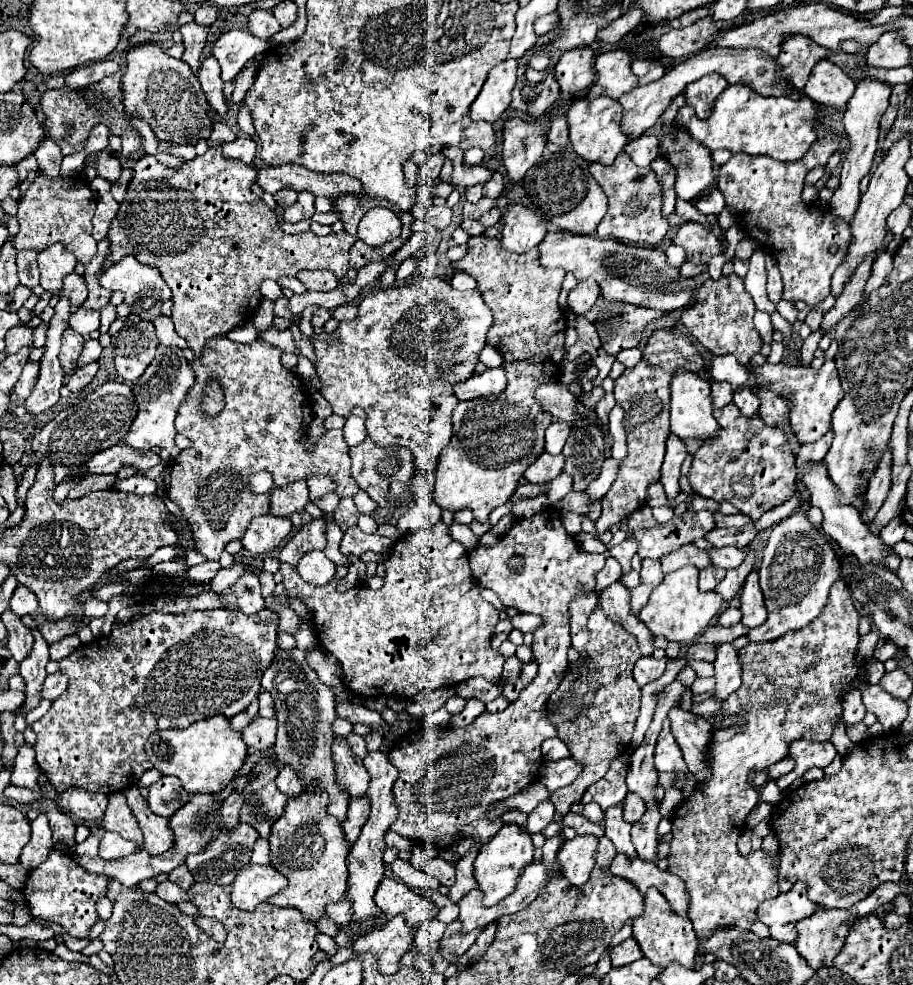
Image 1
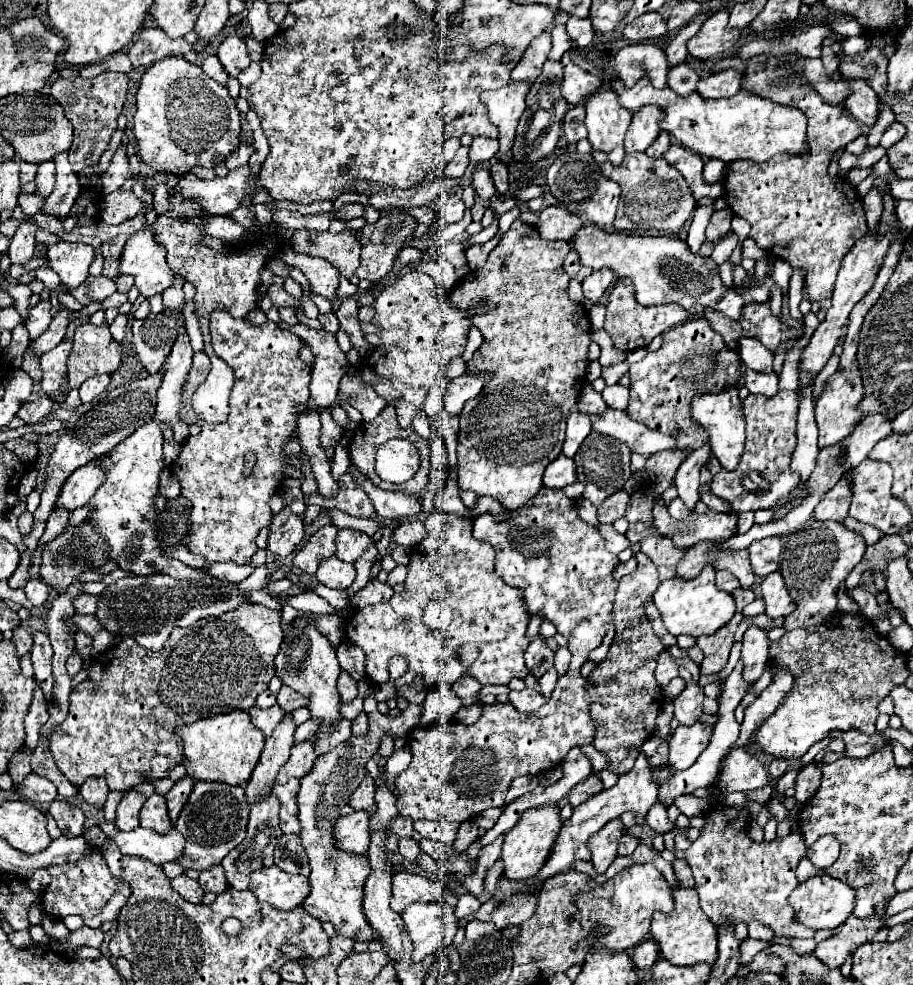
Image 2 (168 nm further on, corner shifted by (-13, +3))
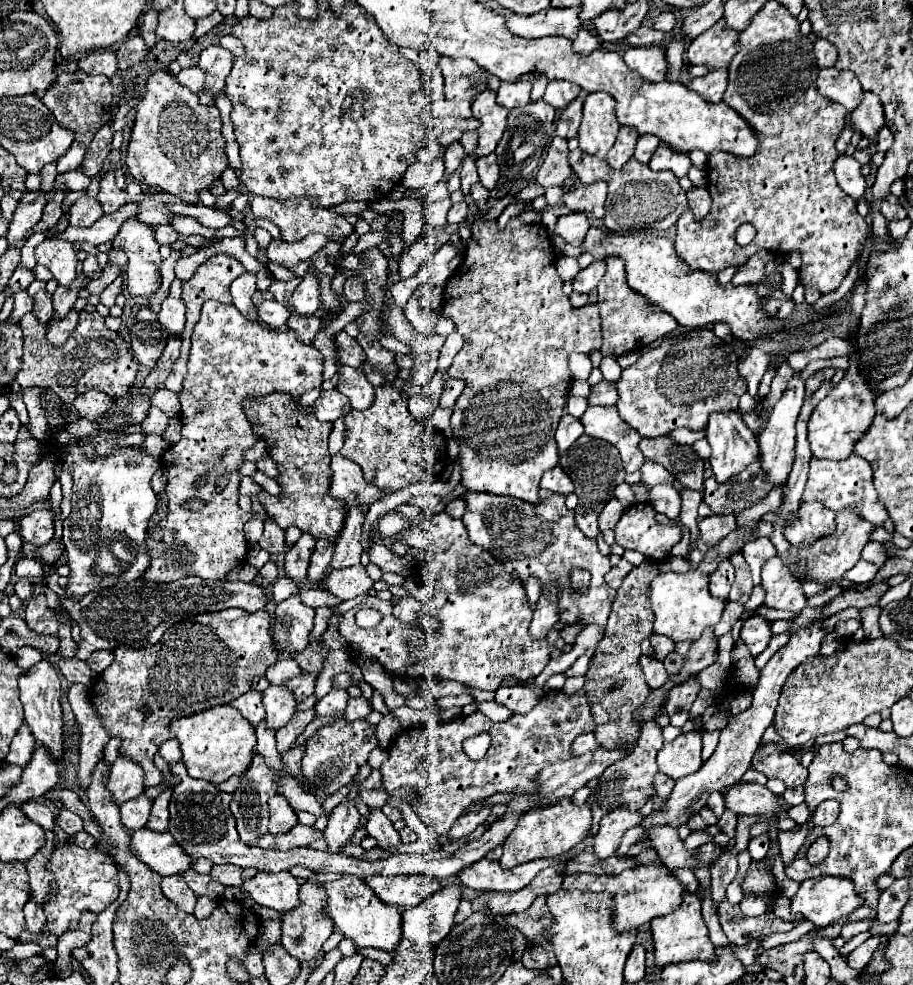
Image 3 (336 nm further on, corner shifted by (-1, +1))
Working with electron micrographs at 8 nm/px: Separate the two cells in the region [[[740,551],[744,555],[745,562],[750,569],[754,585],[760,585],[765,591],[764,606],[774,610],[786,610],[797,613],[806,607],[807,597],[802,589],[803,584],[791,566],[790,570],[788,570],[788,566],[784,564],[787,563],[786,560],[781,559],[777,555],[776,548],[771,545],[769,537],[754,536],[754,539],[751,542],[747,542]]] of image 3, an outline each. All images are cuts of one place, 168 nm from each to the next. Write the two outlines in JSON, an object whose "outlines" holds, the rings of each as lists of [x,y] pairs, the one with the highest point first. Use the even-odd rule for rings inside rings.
{"outlines":[[[[754,536],[754,539],[747,542],[740,551],[750,569],[754,585],[759,585],[761,583],[762,568],[767,561],[778,556],[775,546],[771,545],[769,537]]],[[[777,556],[767,561],[761,571],[761,588],[765,591],[764,606],[774,610],[800,612],[807,605],[800,579],[786,566],[786,560]]]]}

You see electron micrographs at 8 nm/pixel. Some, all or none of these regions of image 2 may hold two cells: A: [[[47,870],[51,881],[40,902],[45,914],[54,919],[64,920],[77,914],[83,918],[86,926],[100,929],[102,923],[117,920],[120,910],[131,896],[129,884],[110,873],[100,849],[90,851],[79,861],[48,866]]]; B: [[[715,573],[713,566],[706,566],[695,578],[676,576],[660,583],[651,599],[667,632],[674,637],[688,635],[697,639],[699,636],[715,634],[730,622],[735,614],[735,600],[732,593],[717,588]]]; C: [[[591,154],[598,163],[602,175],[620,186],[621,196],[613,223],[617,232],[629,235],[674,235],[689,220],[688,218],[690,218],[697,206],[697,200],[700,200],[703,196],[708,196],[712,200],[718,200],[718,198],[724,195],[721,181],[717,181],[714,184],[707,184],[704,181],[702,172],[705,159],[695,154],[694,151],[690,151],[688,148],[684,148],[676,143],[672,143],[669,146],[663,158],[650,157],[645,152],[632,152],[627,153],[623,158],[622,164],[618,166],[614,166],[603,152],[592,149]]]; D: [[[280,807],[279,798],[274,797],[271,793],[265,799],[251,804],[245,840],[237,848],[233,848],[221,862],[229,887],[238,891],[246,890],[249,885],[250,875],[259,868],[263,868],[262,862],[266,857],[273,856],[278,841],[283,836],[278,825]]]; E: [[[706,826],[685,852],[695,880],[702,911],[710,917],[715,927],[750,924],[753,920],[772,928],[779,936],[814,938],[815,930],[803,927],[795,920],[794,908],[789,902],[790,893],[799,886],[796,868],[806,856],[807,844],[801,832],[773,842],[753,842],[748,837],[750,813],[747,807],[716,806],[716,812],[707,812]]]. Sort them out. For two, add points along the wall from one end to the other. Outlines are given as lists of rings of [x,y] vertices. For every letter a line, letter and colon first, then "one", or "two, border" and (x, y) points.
A: one
B: one
C: two, border (662, 158), (681, 174), (696, 201)
D: one
E: one

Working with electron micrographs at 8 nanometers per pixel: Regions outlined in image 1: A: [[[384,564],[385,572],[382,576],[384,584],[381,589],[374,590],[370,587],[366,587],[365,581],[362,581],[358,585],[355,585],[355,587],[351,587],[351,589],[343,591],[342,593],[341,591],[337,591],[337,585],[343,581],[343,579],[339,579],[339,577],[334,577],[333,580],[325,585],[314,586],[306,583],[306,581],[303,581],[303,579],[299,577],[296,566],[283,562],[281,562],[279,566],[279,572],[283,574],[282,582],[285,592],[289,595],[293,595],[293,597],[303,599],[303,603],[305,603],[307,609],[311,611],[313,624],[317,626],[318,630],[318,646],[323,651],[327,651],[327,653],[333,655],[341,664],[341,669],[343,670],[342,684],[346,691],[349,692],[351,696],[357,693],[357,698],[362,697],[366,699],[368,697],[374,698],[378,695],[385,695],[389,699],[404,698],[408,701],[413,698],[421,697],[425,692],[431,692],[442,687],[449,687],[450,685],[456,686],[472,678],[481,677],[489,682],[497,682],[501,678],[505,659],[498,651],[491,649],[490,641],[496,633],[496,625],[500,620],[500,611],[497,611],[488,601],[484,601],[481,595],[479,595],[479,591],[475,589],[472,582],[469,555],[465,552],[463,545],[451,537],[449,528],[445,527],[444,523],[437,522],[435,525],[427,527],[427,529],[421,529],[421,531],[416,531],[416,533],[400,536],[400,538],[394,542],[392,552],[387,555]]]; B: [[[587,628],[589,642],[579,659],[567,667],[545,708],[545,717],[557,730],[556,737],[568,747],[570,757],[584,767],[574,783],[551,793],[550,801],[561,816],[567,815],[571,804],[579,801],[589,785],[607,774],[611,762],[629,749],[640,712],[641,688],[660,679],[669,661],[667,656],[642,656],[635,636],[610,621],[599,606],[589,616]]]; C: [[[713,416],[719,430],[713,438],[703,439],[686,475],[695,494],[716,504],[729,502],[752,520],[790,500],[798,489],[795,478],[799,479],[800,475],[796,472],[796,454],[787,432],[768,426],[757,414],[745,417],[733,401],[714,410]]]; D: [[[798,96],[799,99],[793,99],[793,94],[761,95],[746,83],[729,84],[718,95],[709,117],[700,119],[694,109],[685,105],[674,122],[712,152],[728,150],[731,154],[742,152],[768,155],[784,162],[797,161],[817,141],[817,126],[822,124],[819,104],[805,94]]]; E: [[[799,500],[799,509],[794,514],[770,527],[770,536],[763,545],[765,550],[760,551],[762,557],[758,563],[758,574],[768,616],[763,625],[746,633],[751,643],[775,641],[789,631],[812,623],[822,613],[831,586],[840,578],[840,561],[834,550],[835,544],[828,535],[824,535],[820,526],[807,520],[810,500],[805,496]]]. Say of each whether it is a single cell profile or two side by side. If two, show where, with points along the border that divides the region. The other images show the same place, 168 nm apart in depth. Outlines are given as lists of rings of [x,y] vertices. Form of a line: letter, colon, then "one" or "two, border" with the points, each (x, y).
A: one
B: two, border (642, 656), (633, 665), (631, 672), (632, 678), (641, 687)
C: one
D: one
E: one

